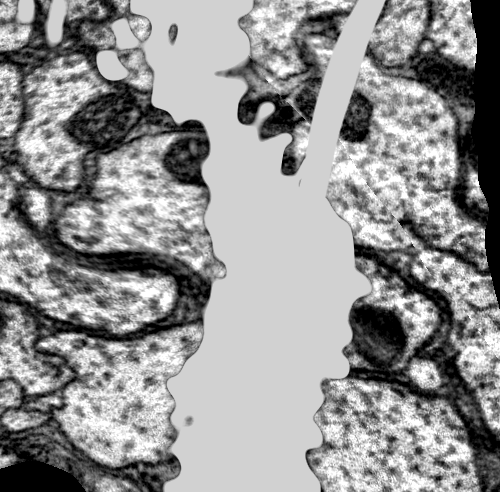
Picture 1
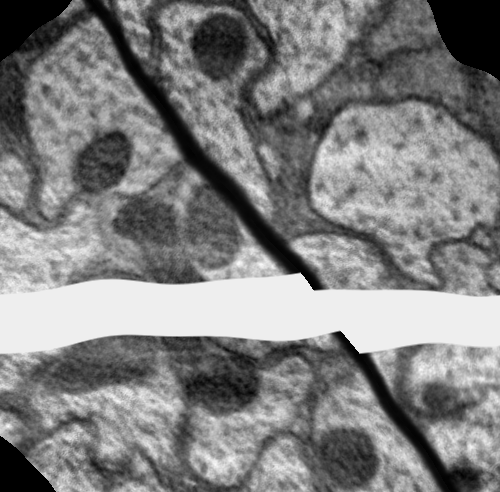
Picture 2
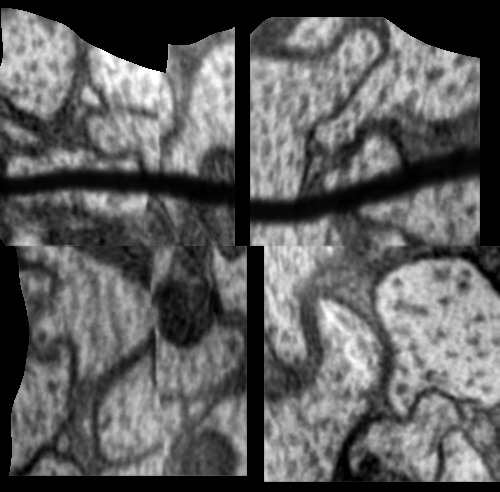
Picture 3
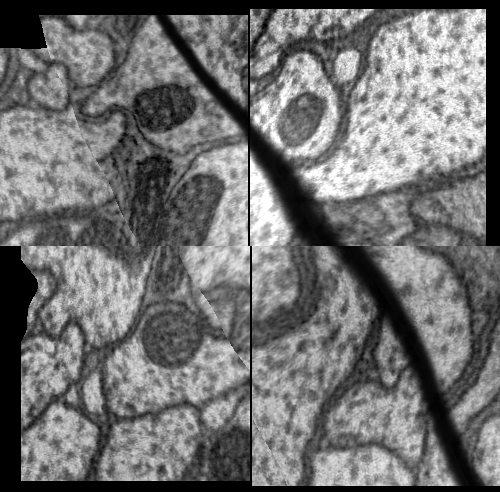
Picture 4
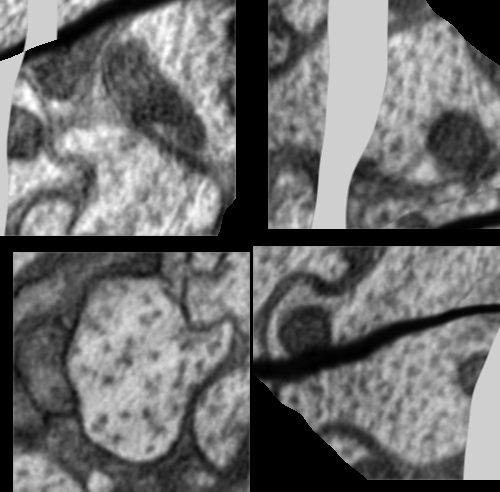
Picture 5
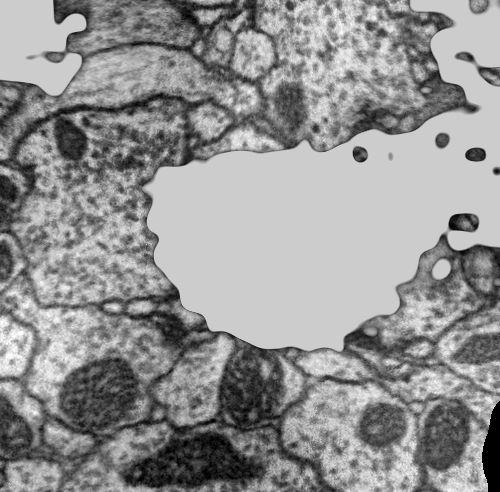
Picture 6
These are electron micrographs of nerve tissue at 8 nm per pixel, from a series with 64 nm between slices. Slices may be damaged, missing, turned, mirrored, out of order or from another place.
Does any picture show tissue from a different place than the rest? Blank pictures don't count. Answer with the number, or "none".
6

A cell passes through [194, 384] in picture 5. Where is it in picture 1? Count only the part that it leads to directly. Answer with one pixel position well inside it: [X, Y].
[143, 398]

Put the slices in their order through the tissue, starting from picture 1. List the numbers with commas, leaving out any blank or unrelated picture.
1, 2, 3, 5, 4

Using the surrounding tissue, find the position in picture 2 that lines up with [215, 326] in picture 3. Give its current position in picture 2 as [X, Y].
[259, 372]

